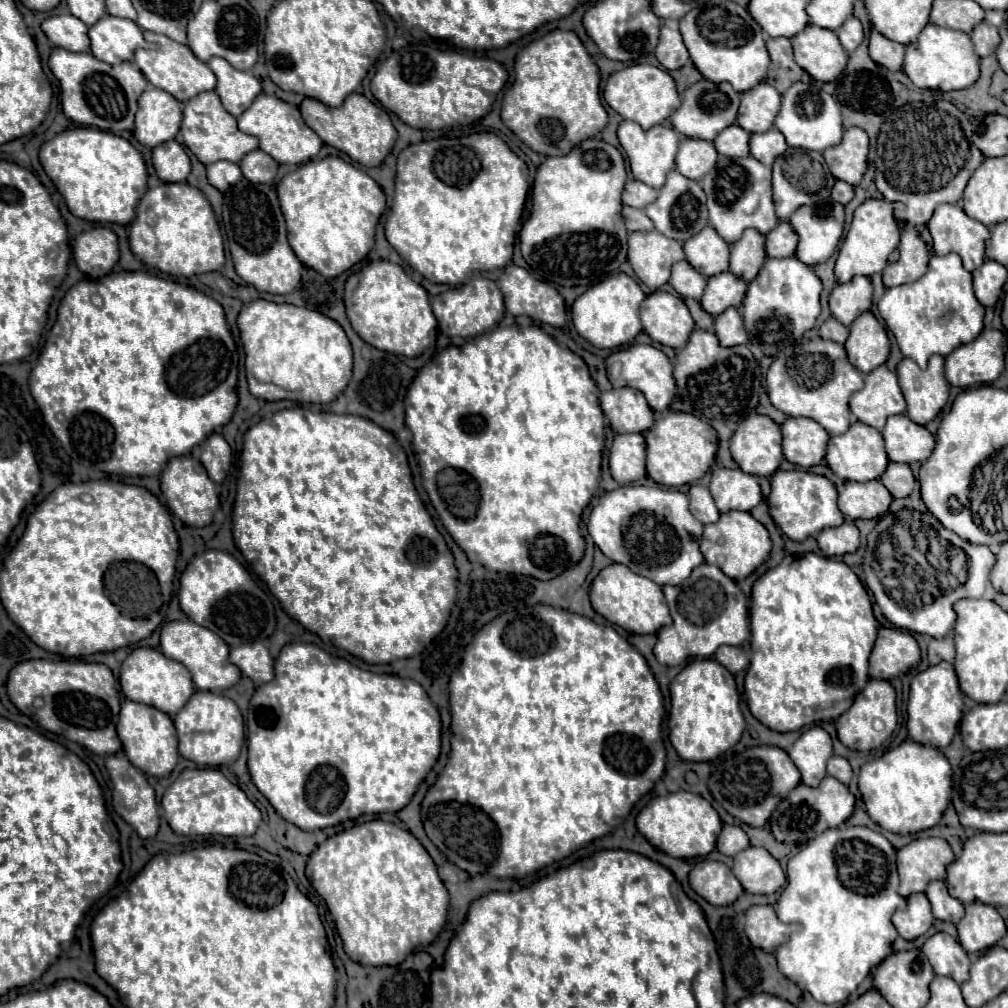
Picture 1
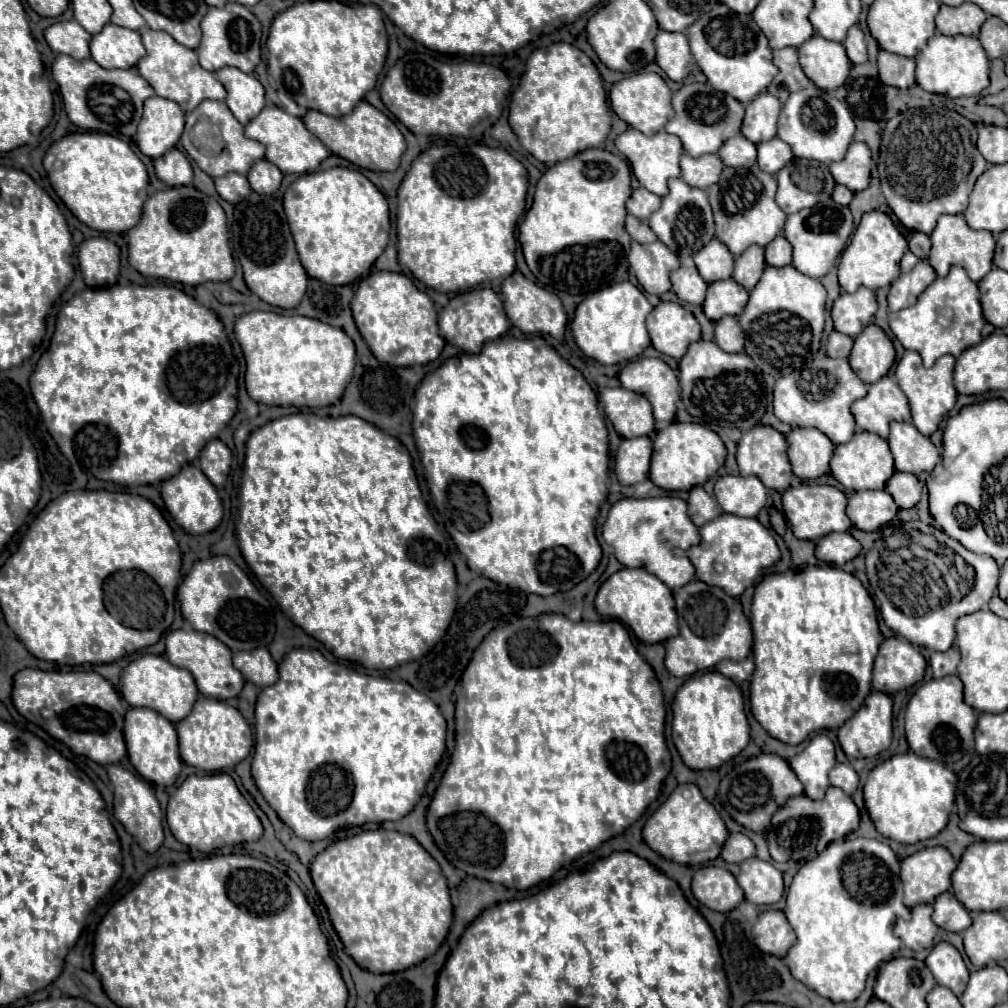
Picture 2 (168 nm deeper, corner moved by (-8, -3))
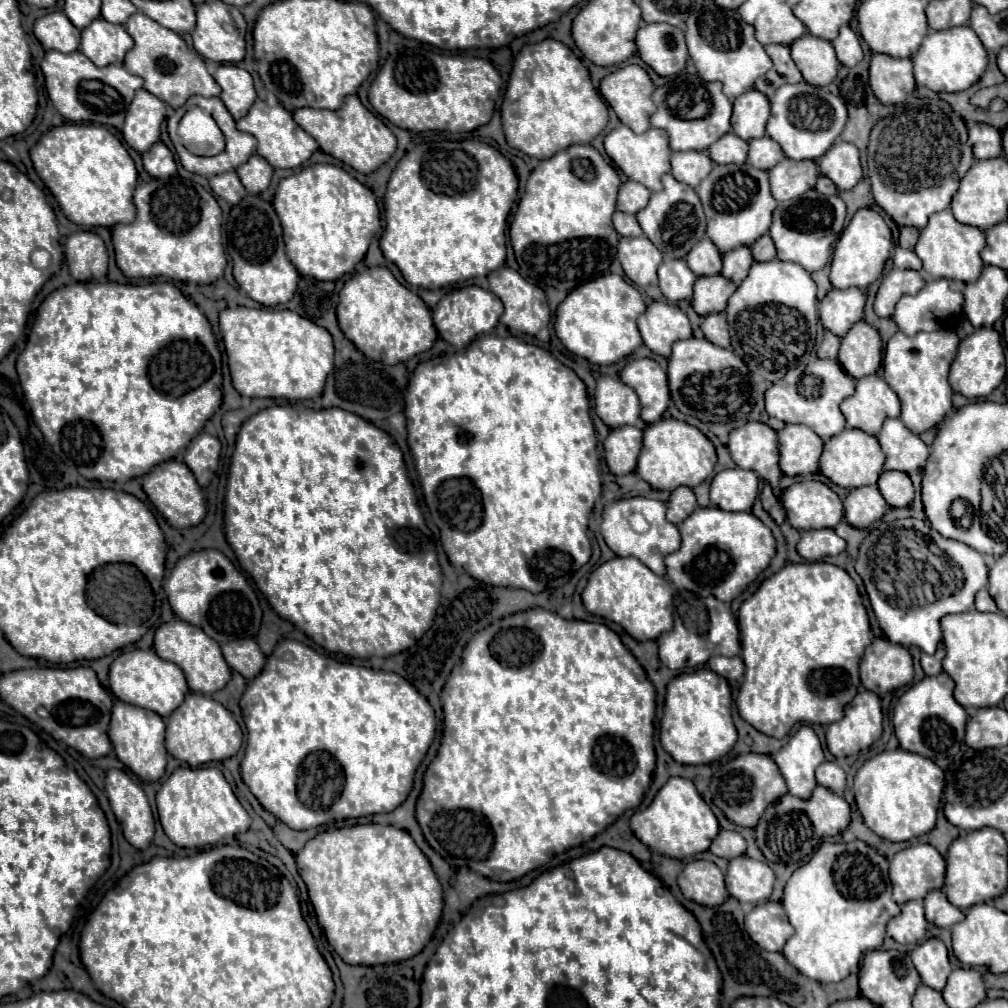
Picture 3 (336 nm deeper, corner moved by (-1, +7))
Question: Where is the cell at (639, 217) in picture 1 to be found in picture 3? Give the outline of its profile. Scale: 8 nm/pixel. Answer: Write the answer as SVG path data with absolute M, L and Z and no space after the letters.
M614 212L614 228L620 236L640 236L642 228L636 220L636 216L626 214L626 212Z

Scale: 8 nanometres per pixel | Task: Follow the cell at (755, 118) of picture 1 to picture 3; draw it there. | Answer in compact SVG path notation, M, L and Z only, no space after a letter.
M748 90L734 100L732 132L742 140L762 138L766 134L766 120L770 116L768 98L758 90Z

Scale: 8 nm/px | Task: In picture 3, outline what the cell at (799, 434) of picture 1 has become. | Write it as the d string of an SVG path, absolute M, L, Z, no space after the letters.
M786 424L778 432L780 470L786 476L810 476L818 472L822 438L808 426Z

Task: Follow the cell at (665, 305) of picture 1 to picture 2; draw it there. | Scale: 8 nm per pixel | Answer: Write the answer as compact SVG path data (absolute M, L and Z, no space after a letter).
M659 302L647 316L647 330L651 344L679 360L691 342L701 338L701 328L697 318L677 302Z

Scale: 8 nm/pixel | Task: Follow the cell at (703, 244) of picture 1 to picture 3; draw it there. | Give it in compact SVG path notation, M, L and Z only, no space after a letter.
M708 238L700 240L700 244L692 248L692 252L686 256L686 262L696 276L712 276L712 274L720 274L722 270L722 254Z

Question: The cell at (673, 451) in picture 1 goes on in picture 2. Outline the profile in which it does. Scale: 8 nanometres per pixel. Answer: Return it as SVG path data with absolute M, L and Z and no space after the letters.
M671 422L653 440L649 478L663 490L691 490L693 486L703 486L723 466L725 454L725 444L717 432L695 422Z

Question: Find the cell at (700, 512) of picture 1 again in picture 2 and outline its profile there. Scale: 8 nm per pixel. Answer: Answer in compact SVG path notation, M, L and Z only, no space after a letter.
M695 486L691 492L689 492L689 516L691 520L701 528L705 526L707 522L711 522L713 518L717 518L721 514L719 506L717 506L717 500L713 496L709 496L703 486Z

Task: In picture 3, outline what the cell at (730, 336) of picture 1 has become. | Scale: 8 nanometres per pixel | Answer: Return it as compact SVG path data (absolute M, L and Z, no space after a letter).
M710 314L710 316L704 316L702 324L700 324L704 336L720 346L720 348L730 348L730 336L728 336L728 324L724 320L724 314Z

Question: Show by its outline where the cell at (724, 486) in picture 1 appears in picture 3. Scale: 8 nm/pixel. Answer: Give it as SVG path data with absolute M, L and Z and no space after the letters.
M722 470L710 484L710 500L728 512L750 512L758 496L758 476L752 470Z

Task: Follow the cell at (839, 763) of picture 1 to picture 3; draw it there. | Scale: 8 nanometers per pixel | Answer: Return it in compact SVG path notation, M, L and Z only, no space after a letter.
M824 762L816 770L816 782L820 786L832 790L834 794L842 796L844 788L846 788L846 774L844 774L844 770L836 762Z

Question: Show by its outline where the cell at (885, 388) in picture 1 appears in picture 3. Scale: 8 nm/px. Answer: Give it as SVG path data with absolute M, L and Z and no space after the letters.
M872 374L856 382L854 396L840 404L848 428L864 430L866 434L878 436L886 418L900 416L900 400L884 378Z

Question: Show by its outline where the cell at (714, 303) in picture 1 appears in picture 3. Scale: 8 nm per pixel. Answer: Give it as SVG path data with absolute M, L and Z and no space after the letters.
M702 276L694 284L692 308L698 316L708 316L726 310L728 298L734 294L736 286L732 280L724 280L724 276Z

